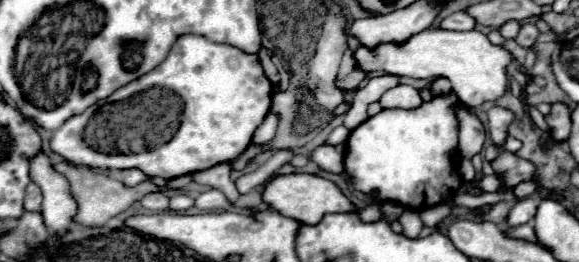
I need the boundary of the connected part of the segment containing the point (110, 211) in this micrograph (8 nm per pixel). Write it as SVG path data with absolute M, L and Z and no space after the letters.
M59 162L55 166L55 170L69 180L71 196L77 200L77 214L75 214L73 220L77 224L83 224L83 226L103 226L103 224L107 224L107 220L111 220L113 216L125 212L135 200L141 200L145 194L159 192L159 190L169 190L169 188L183 188L185 184L191 182L191 176L179 176L179 178L173 178L165 188L159 188L153 182L141 182L141 184L129 188L123 182L119 182L115 178L109 178L107 174L101 174L97 170L93 172L93 168L81 168L81 166L71 166L67 162Z

